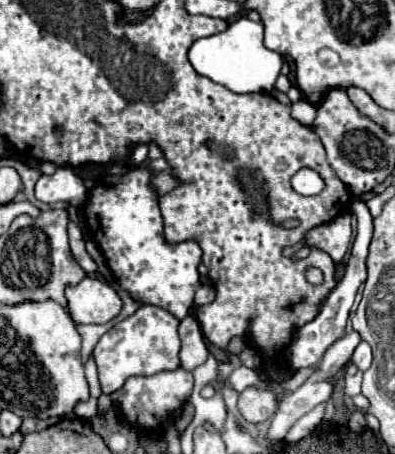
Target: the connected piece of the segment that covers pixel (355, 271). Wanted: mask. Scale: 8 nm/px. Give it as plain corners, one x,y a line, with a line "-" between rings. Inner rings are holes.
352,197
352,203
350,203
350,209
352,209
352,215
356,215
358,219
358,227
356,227
356,237
354,237
354,243
352,243
352,251
350,251
350,257
346,261
346,273
342,277
342,281
336,285
336,289
328,295
328,299
324,301
320,313
316,315
316,319
308,321
306,325
302,325
286,353
288,353
288,361
290,361
290,367
292,369
300,369
300,367
312,367
320,361
320,357
324,355
324,351
344,335
344,327
346,327
346,321
348,321
348,313
350,313
350,307
354,303
354,295
358,291
358,287
364,283
364,277
366,277
366,255
368,255
368,245
372,241
372,215
366,207
366,203
360,199
360,197

